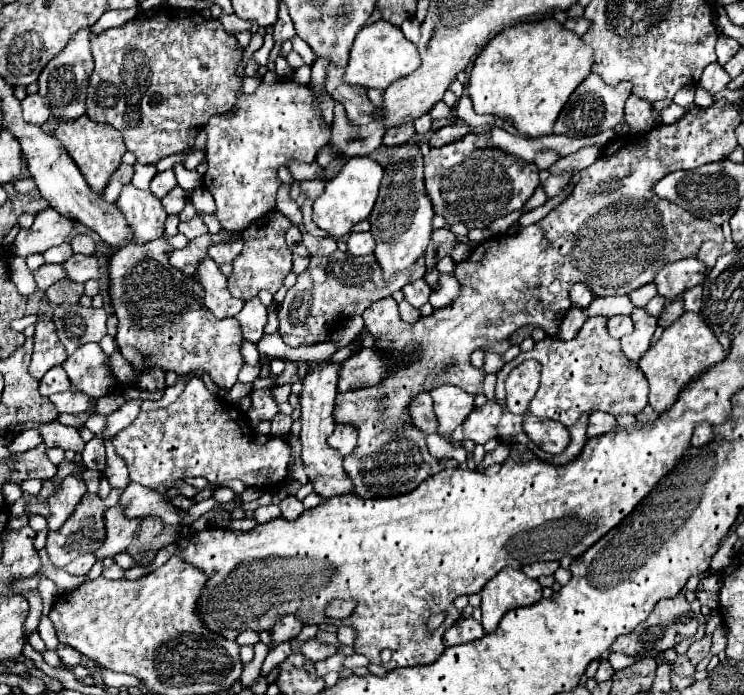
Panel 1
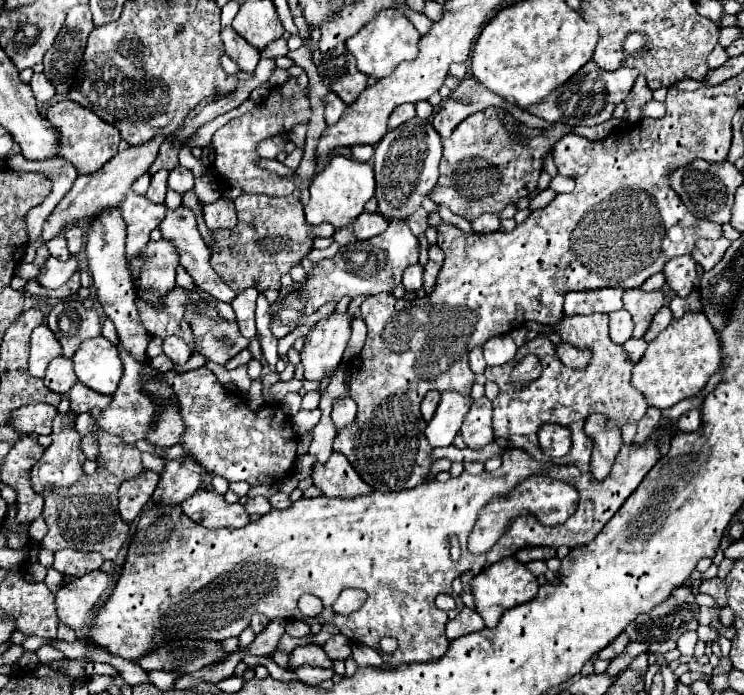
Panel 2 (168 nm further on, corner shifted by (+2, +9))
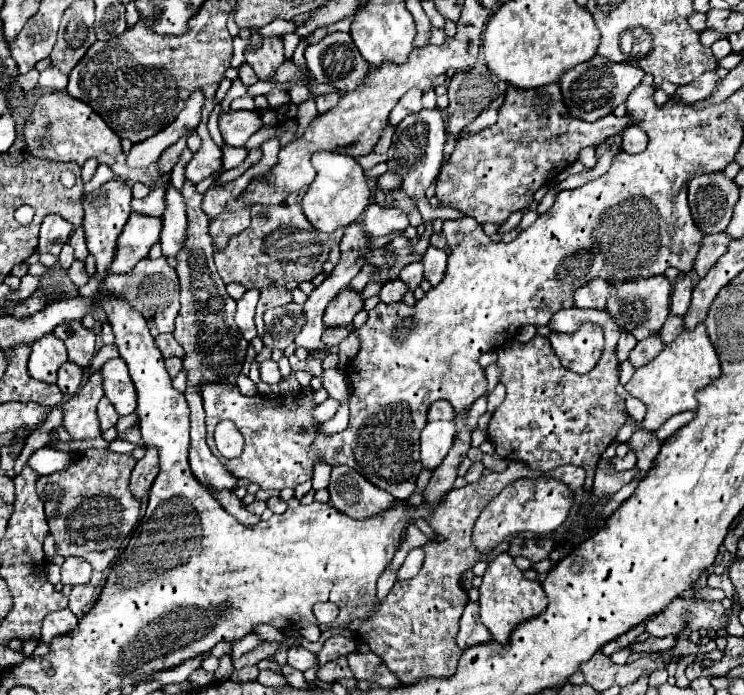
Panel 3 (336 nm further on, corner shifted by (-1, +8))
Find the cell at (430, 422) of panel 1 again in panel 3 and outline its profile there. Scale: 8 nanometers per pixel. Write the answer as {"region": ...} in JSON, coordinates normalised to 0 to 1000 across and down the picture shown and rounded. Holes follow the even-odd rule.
{"region":[[[583,577],[575,588],[575,606],[586,606],[586,603],[605,604],[612,600],[612,591],[602,577]]]}

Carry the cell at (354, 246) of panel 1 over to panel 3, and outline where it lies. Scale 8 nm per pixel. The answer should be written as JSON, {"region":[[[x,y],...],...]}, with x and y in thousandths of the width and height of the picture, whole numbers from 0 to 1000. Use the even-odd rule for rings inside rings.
{"region":[[[500,292],[489,304],[489,332],[495,341],[516,341],[527,332],[543,332],[548,327],[548,312],[527,298],[511,298]]]}

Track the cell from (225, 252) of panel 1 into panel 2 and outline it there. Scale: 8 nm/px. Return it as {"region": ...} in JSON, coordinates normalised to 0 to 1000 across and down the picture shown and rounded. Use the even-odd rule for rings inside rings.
{"region":[[[294,285],[292,291],[278,294],[273,299],[273,305],[276,305],[276,319],[278,319],[281,331],[289,331],[289,328],[316,328],[316,322],[319,322],[316,296],[313,296],[310,288]]]}

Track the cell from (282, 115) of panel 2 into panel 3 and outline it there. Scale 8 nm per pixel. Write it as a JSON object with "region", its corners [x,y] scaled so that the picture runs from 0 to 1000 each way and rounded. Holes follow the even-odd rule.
{"region":[[[306,160],[296,168],[296,191],[309,212],[328,212],[349,183],[352,171],[344,160]]]}

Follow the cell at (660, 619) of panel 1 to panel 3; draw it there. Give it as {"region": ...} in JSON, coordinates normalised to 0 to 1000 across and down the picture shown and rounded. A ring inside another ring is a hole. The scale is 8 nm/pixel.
{"region":[[[911,859],[890,882],[884,882],[876,891],[868,894],[868,911],[874,911],[876,917],[898,917],[898,914],[911,914],[919,905],[927,905],[927,908],[944,908],[944,905],[965,908],[978,894],[978,891],[973,891],[973,882],[976,882],[976,876],[968,868],[941,865],[935,859]]]}

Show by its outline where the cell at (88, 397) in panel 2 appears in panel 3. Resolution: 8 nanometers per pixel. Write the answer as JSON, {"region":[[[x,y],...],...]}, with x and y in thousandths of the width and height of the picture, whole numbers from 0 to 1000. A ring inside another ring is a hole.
{"region":[[[137,571],[134,574],[134,580],[132,580],[132,603],[134,603],[134,612],[137,612],[137,620],[142,620],[142,617],[148,617],[148,614],[153,614],[156,612],[156,606],[159,606],[159,594],[156,594],[156,588],[151,586],[151,580],[142,574],[142,571]]]}

